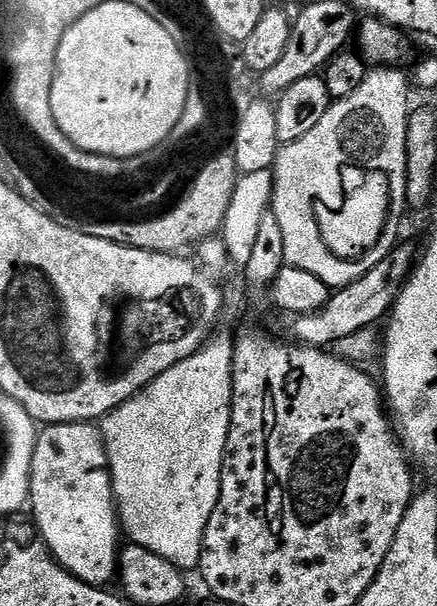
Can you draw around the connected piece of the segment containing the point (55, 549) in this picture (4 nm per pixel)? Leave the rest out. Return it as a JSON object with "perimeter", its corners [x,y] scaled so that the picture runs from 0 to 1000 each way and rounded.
{"perimeter":[[[195,696],[190,700],[112,700],[94,711],[82,741],[78,743],[78,762],[73,764],[73,809],[69,814],[69,845],[73,838],[71,856],[82,866],[82,876],[94,891],[108,901],[130,927],[137,929],[169,954],[178,954],[199,964],[222,967],[247,967],[247,964],[268,955],[270,926],[275,921],[275,906],[279,903],[279,873],[275,870],[275,848],[265,843],[265,817],[256,807],[256,779],[247,774],[247,746],[238,739],[238,723],[229,718],[229,708],[217,698]]]}

